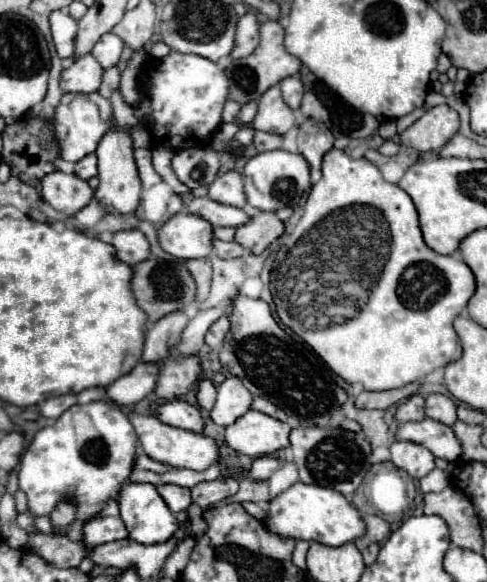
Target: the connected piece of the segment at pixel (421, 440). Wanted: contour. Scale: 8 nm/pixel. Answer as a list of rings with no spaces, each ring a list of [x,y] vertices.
[[[424,418],[422,422],[406,422],[398,428],[398,440],[408,440],[426,446],[436,458],[456,462],[462,456],[462,446],[458,446],[458,438],[454,438],[452,426],[442,426],[442,422],[434,422],[432,418]]]

